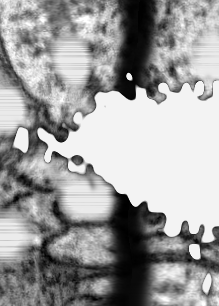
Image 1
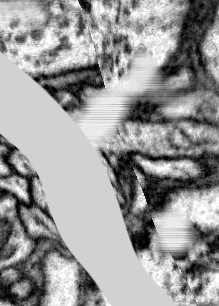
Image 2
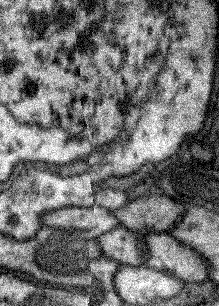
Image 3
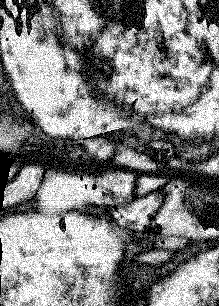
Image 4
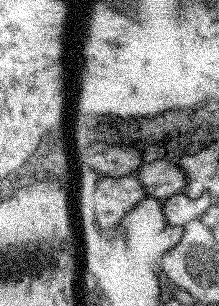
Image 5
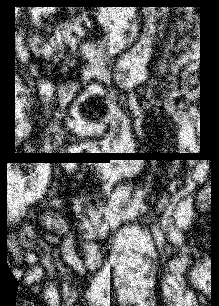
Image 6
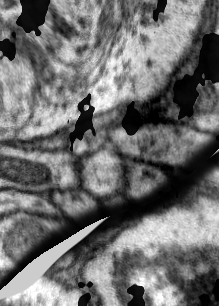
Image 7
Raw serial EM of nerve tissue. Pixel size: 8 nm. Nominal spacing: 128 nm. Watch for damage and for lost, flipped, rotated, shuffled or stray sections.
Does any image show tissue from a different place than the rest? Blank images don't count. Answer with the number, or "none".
6

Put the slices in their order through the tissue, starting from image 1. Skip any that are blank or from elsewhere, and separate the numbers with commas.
1, 3, 4, 7, 2, 5

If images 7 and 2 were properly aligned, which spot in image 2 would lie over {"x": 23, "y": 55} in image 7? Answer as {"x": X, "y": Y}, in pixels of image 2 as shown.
{"x": 5, "y": 36}

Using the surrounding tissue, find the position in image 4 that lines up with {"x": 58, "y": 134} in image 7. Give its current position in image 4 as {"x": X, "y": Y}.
{"x": 204, "y": 123}

